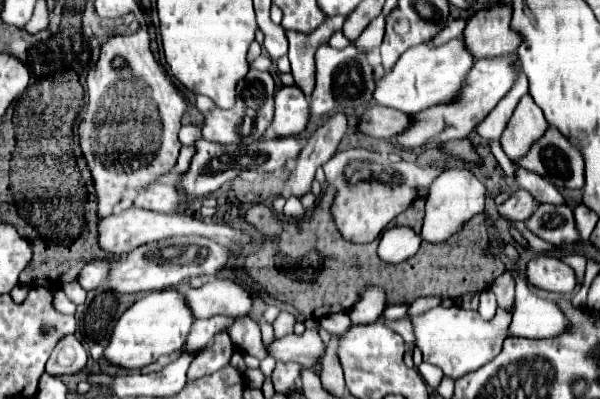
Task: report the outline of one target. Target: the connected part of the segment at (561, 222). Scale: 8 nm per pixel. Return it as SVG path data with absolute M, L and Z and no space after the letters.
M542 204L526 224L536 236L540 236L542 240L554 246L574 244L580 240L574 214L568 204L560 204L560 206Z

